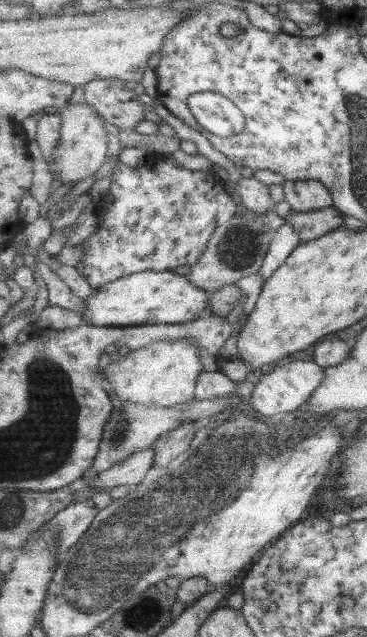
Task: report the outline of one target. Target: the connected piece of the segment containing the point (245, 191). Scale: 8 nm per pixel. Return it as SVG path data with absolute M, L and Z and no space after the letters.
M253 175L252 177L243 177L239 181L237 189L245 207L264 218L275 212L275 208L277 208L269 187L269 185L263 184L261 180L257 180Z

